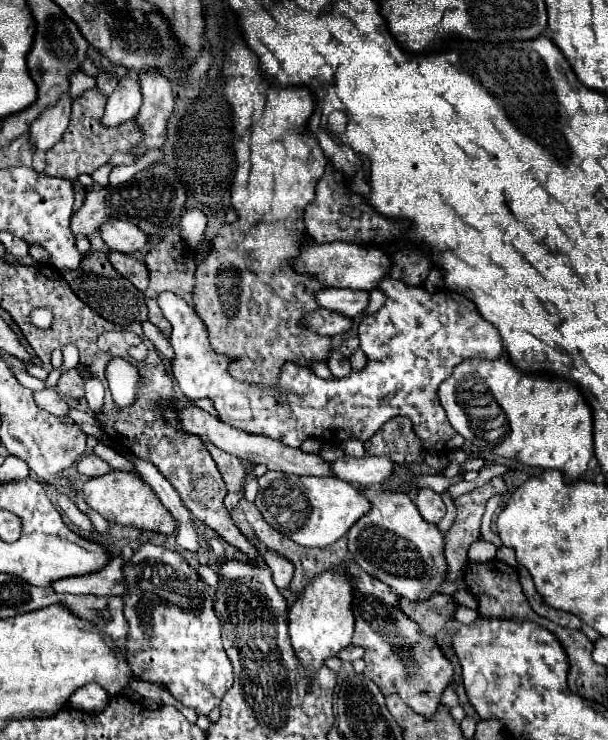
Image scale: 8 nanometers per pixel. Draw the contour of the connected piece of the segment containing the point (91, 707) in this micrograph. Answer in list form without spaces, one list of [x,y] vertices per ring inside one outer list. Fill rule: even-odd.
[[[88,683],[72,695],[70,705],[74,709],[80,709],[86,713],[100,713],[100,709],[104,709],[108,705],[108,693],[100,685]]]

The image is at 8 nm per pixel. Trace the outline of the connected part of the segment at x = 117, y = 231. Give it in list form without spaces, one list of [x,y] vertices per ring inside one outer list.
[[[108,221],[100,225],[100,237],[110,251],[120,251],[126,255],[138,253],[148,241],[148,237],[128,221]]]

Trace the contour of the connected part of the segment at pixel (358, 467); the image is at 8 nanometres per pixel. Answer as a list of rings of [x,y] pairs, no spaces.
[[[340,457],[332,463],[332,471],[338,479],[348,481],[352,485],[360,487],[370,487],[370,485],[380,485],[392,477],[392,469],[396,465],[388,457]]]

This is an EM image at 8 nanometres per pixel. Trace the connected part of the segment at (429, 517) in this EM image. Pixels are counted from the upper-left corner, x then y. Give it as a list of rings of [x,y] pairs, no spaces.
[[[420,489],[414,503],[416,503],[420,515],[424,517],[424,521],[428,521],[428,523],[438,523],[446,513],[446,505],[444,505],[442,497],[438,493],[434,493],[432,489]]]

